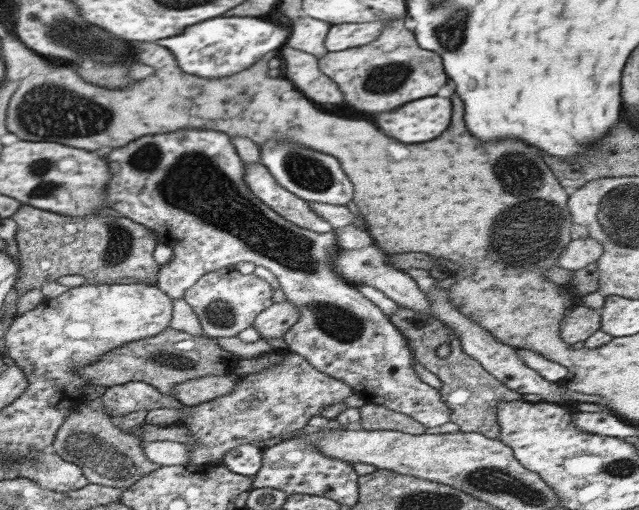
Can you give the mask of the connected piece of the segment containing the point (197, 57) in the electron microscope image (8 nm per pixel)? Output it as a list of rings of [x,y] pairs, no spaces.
[[[210,18],[208,22],[198,22],[196,26],[188,26],[182,34],[163,38],[157,41],[160,46],[168,46],[168,50],[180,62],[180,70],[198,78],[224,78],[236,74],[256,60],[260,60],[266,52],[280,48],[289,36],[290,28],[262,20],[262,18]]]

